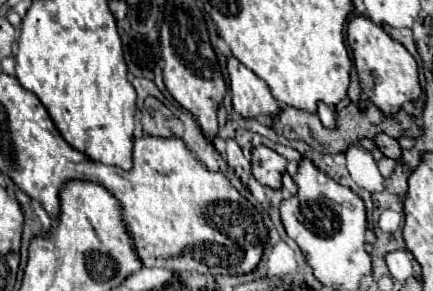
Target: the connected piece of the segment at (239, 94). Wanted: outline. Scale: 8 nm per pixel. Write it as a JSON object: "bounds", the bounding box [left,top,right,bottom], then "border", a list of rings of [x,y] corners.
{"bounds":[227,59,279,117],"border":[[[227,59],[227,73],[231,79],[233,107],[241,117],[259,117],[279,111],[277,101],[271,97],[267,85],[241,61]]]}

